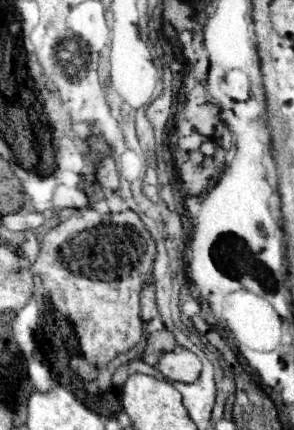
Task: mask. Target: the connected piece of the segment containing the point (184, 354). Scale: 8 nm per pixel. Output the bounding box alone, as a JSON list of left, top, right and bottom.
[158,349,200,383]

